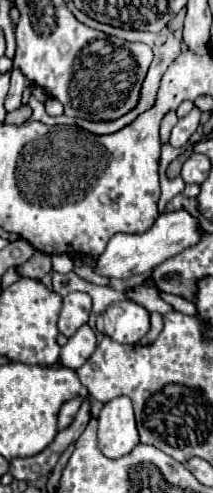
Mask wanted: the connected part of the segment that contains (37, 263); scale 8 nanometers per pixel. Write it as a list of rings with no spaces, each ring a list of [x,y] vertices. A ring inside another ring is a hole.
[[[35,251],[33,257],[17,267],[19,277],[29,277],[29,279],[43,279],[47,273],[51,273],[51,257],[47,253]]]

